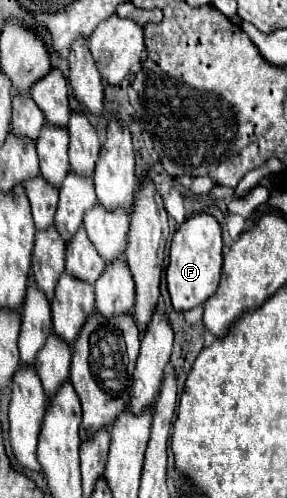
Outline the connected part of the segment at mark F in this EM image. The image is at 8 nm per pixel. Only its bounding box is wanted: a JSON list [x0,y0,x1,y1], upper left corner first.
[167,213,223,311]

